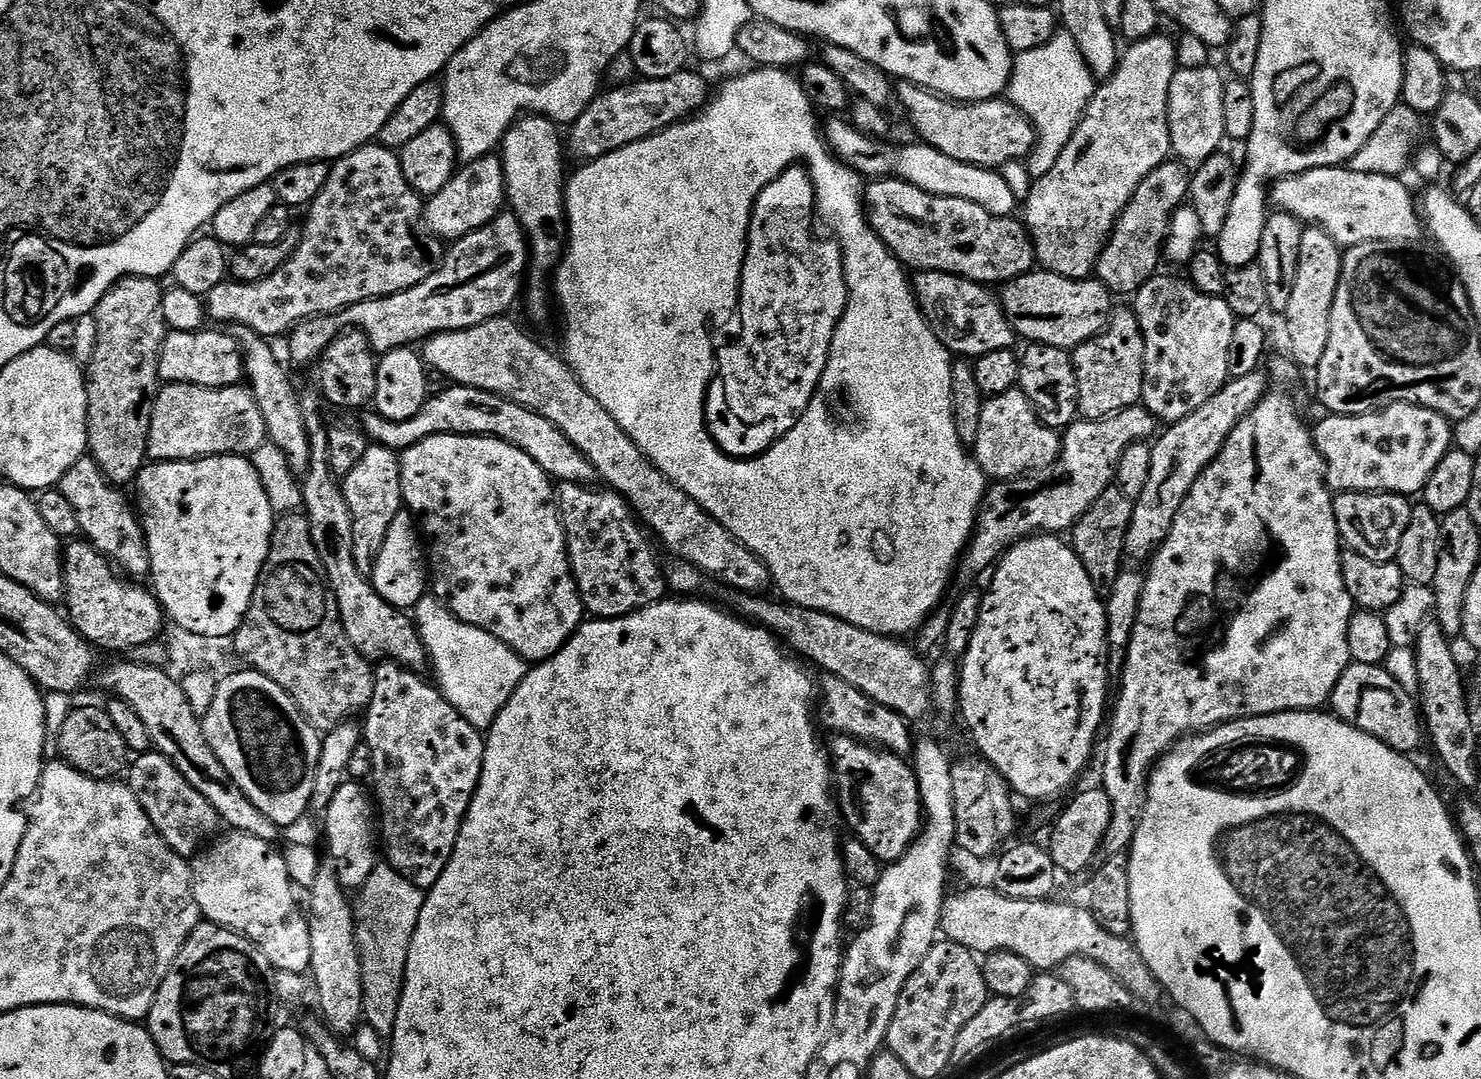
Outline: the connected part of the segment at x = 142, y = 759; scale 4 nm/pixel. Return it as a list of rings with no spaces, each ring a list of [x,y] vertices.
[[[155,750],[137,755],[126,772],[126,783],[150,818],[154,830],[179,856],[192,858],[221,831],[219,814],[166,757]]]

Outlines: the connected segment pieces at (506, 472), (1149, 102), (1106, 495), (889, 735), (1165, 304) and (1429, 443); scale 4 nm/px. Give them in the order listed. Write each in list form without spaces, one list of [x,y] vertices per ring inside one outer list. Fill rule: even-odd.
[[[442,434],[431,436],[414,446],[410,446],[400,456],[400,489],[404,495],[403,503],[418,521],[419,531],[426,541],[426,559],[430,565],[430,592],[444,607],[449,608],[462,622],[478,626],[494,638],[510,646],[526,662],[548,660],[580,627],[586,616],[584,604],[580,601],[580,592],[576,588],[576,577],[570,571],[568,562],[568,539],[564,537],[564,521],[558,507],[558,492],[553,481],[522,450],[510,446],[497,436],[455,436]]]
[[[1153,34],[1131,41],[1125,52],[1123,49],[1116,69],[1097,87],[1089,100],[1088,109],[1076,127],[1072,141],[1064,147],[1058,162],[1054,162],[1054,170],[1039,177],[1031,185],[1027,200],[1023,201],[1022,223],[1032,240],[1036,264],[1043,271],[1071,280],[1089,279],[1095,273],[1100,252],[1134,190],[1158,165],[1169,159],[1172,143],[1168,129],[1168,95],[1178,61],[1175,42],[1168,36],[1160,35]]]
[[[1119,487],[1107,488],[1090,506],[1090,510],[1071,529],[1070,543],[1072,549],[1078,554],[1080,567],[1083,572],[1090,574],[1094,586],[1101,590],[1111,590],[1114,582],[1120,577],[1122,565],[1126,560],[1124,547],[1126,546],[1126,534],[1130,530],[1130,518],[1132,517],[1133,497],[1120,491]]]
[[[829,672],[823,673],[818,680],[818,688],[822,693],[822,708],[824,704],[824,720],[822,716],[822,724],[828,728],[836,728],[837,733],[844,734],[850,730],[850,735],[855,740],[861,740],[863,744],[870,744],[877,748],[883,748],[885,752],[895,752],[897,756],[907,757],[914,748],[914,735],[910,729],[909,721],[903,716],[899,716],[894,710],[890,710],[886,706],[882,706],[878,702],[874,702],[866,694],[862,694],[862,690],[858,690],[854,686],[850,686],[850,682],[842,682],[842,678],[834,678],[834,674]]]
[[[1157,274],[1134,294],[1132,309],[1142,326],[1146,354],[1148,411],[1161,423],[1176,424],[1210,400],[1229,380],[1227,351],[1237,317],[1225,297],[1206,295],[1187,279]]]
[[[1389,404],[1383,410],[1373,410],[1367,412],[1365,416],[1334,416],[1328,414],[1325,417],[1325,420],[1320,425],[1315,425],[1314,439],[1324,459],[1324,474],[1328,477],[1328,486],[1336,494],[1342,492],[1393,492],[1399,496],[1415,497],[1415,492],[1416,495],[1423,493],[1430,474],[1434,474],[1438,462],[1442,462],[1442,458],[1450,451],[1454,444],[1454,428],[1449,420],[1442,414],[1417,404]]]

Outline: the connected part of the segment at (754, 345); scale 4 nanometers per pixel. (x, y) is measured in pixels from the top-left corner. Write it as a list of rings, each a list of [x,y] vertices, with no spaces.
[[[799,166],[796,167],[769,186],[768,192],[765,192],[764,196],[759,200],[759,207],[757,207],[756,224],[753,224],[751,247],[747,251],[746,258],[748,264],[746,269],[748,276],[744,276],[744,297],[746,302],[742,305],[744,312],[748,312],[748,316],[744,316],[744,320],[748,320],[748,324],[752,324],[752,332],[756,332],[756,336],[752,336],[752,340],[748,340],[748,368],[724,368],[724,380],[726,380],[726,388],[728,388],[728,406],[730,406],[732,416],[730,414],[720,414],[722,424],[716,424],[718,426],[716,436],[720,438],[720,442],[724,442],[724,448],[728,448],[730,452],[736,452],[737,454],[768,452],[777,443],[774,437],[781,431],[782,424],[780,424],[780,412],[776,409],[780,404],[780,392],[776,388],[797,388],[798,391],[805,392],[805,394],[815,392],[828,365],[828,349],[848,305],[848,283],[844,277],[843,252],[841,252],[840,248],[832,248],[832,244],[816,244],[815,241],[810,240],[808,212],[811,212],[812,191],[808,180],[809,177],[805,170]]]

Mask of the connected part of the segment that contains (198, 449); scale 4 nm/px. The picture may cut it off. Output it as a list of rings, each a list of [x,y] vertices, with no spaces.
[[[164,384],[156,392],[148,435],[149,461],[200,460],[204,456],[251,457],[252,452],[258,450],[258,446],[262,446],[267,440],[266,418],[262,418],[262,410],[258,410],[258,402],[251,388],[247,386],[207,388],[193,384]]]

